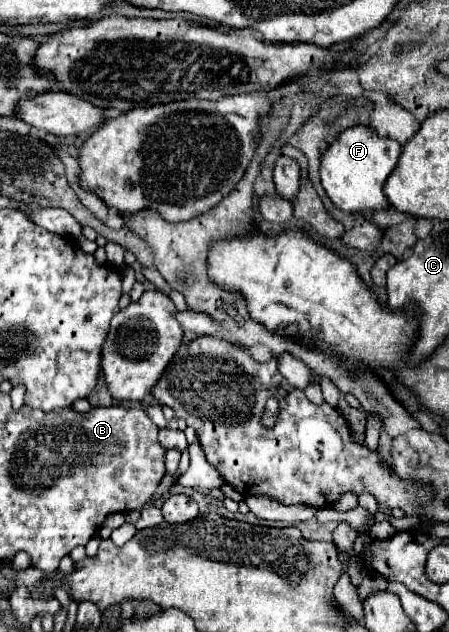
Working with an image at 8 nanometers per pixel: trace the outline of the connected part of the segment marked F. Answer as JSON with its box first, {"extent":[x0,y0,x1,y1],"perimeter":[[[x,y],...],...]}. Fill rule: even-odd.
{"extent":[319,124,401,214],"perimeter":[[[357,124],[343,130],[321,154],[319,176],[321,184],[331,198],[331,202],[347,212],[361,214],[363,210],[381,210],[389,208],[389,202],[383,194],[383,184],[397,166],[401,154],[401,144],[393,138],[381,138],[371,126]]]}

